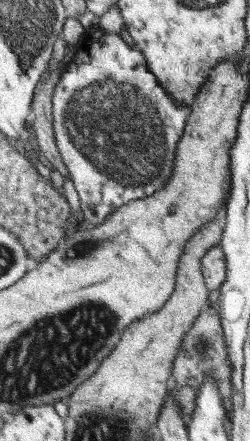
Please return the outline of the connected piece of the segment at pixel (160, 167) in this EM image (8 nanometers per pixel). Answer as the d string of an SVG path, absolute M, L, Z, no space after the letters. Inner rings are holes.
M91 28L86 30L75 44L73 57L64 68L61 81L55 88L53 115L56 143L58 143L58 149L60 149L66 165L68 165L68 171L70 171L73 184L79 195L81 224L86 224L90 227L104 224L113 212L128 204L129 201L137 201L138 199L152 196L154 193L160 191L160 189L163 189L164 185L169 184L170 177L172 177L172 173L174 172L174 165L176 164L177 148L185 133L189 120L188 106L184 106L182 102L178 102L162 86L161 80L150 70L149 63L141 49L136 44L130 46L120 34L112 34L112 32L104 30L104 28Z

